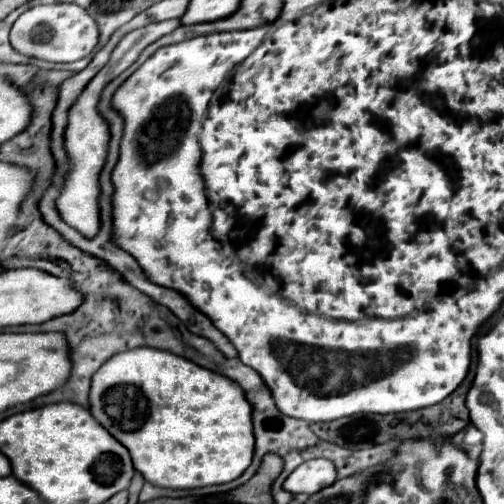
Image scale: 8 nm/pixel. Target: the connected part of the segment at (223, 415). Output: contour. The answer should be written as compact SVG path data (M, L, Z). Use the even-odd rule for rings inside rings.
M138 347L108 359L92 377L90 413L130 451L134 469L158 487L196 489L230 483L252 463L256 441L252 435L252 405L248 399L244 399L232 379L224 379L224 375L168 351Z

